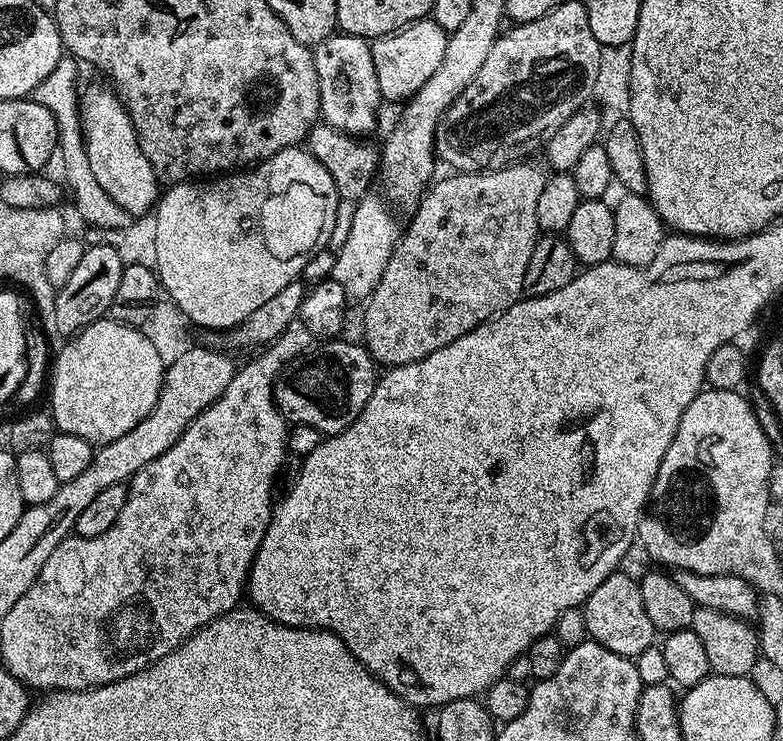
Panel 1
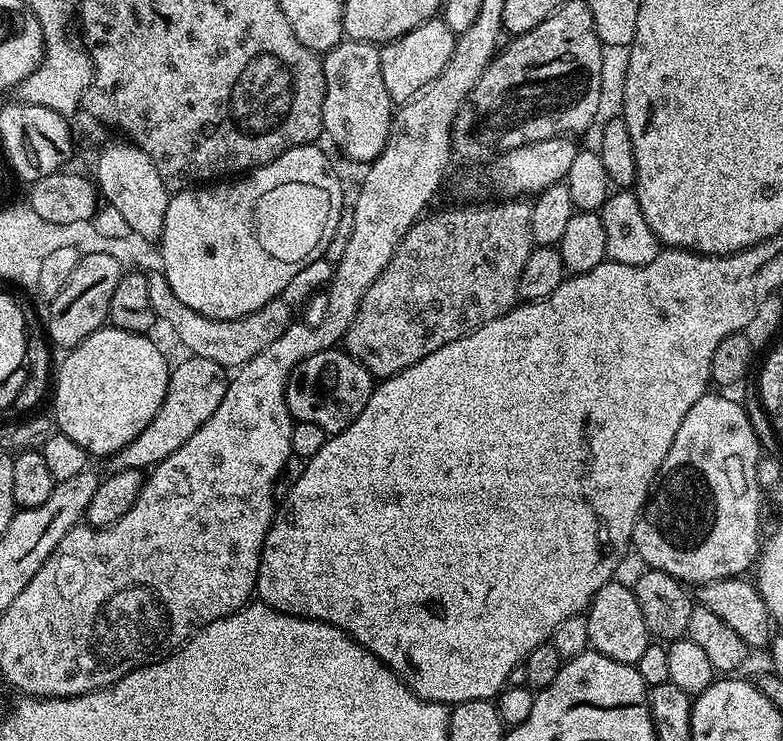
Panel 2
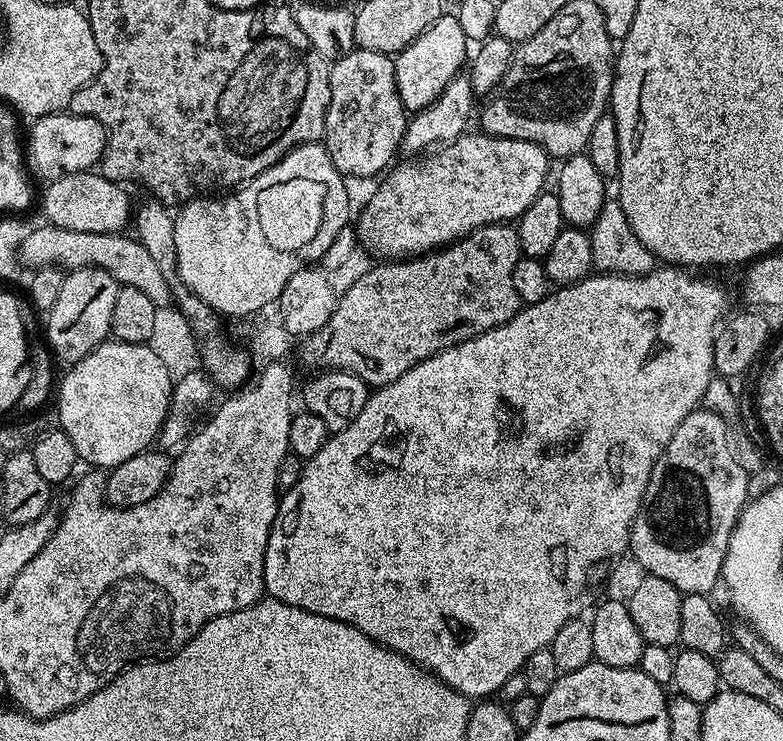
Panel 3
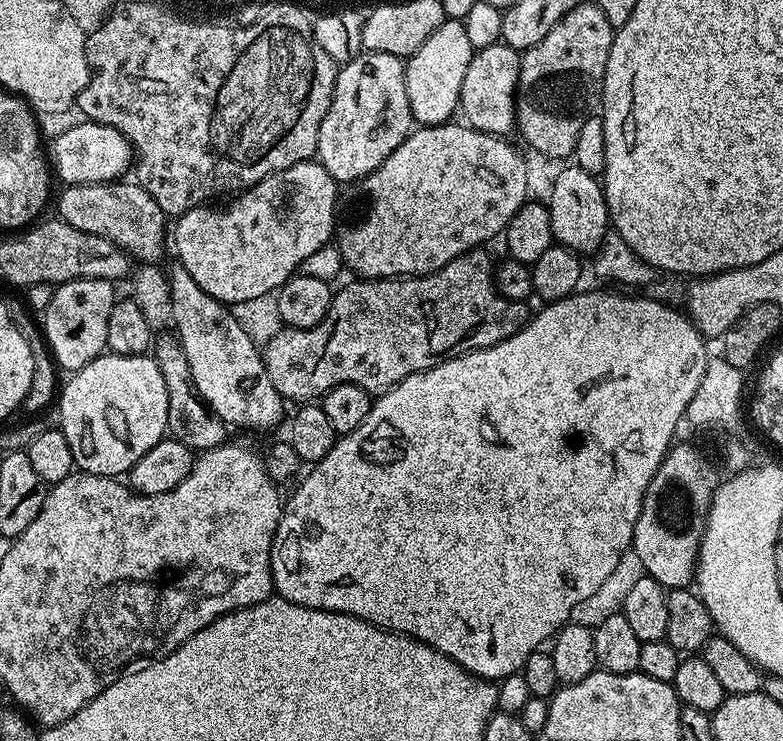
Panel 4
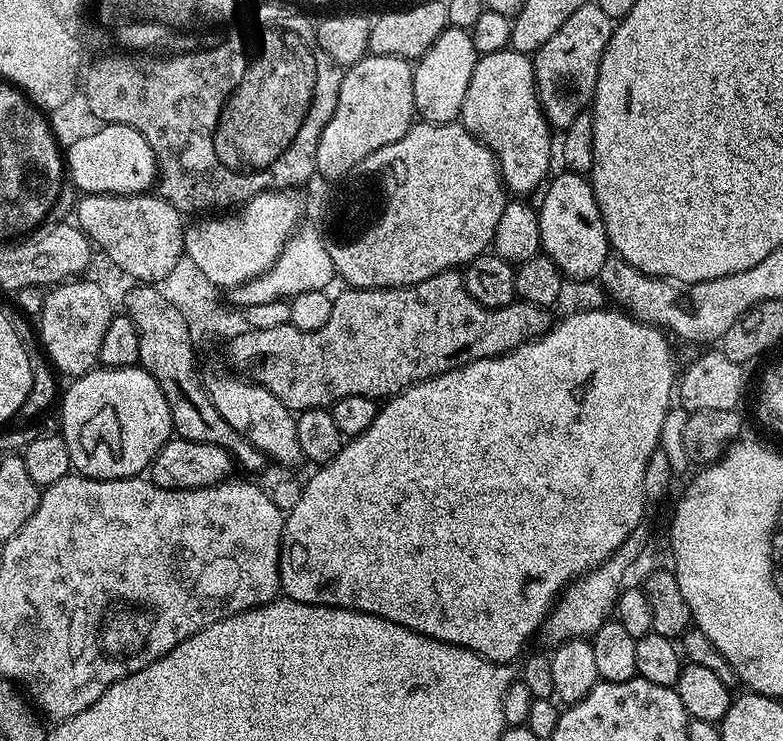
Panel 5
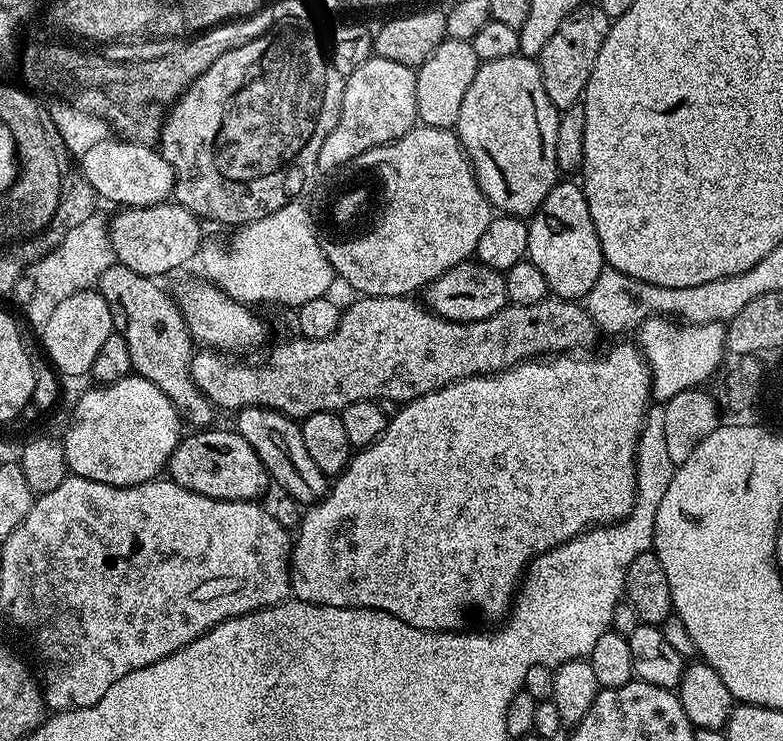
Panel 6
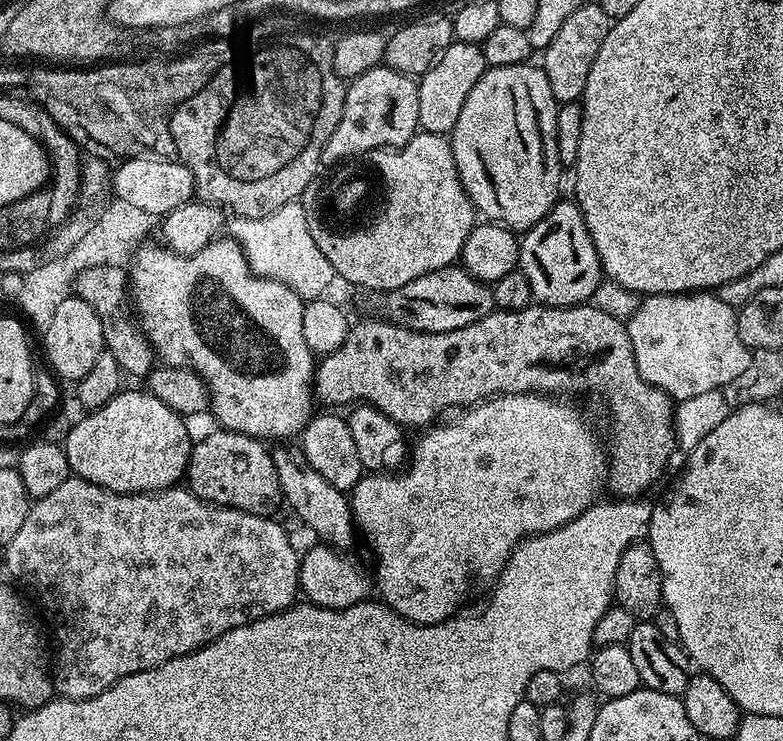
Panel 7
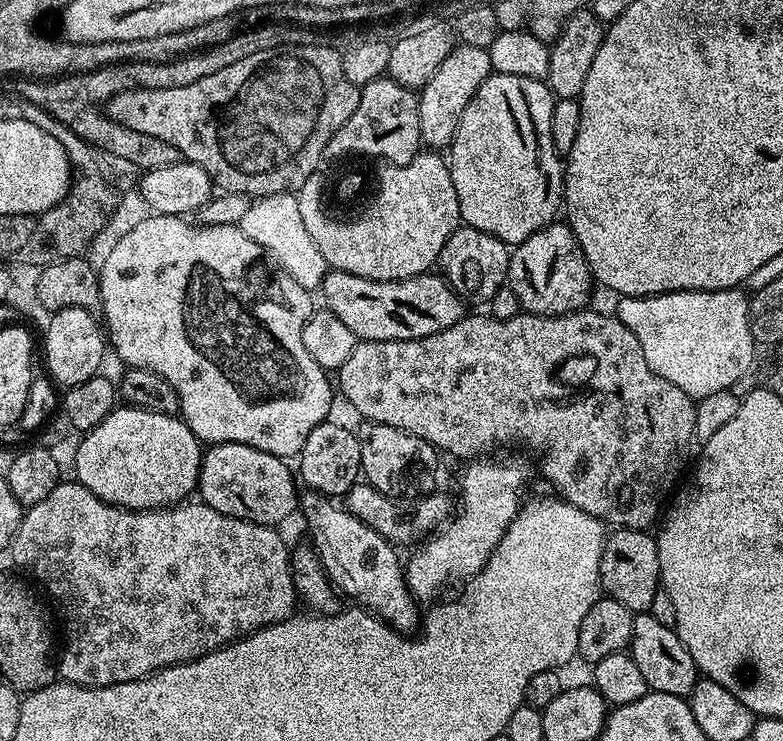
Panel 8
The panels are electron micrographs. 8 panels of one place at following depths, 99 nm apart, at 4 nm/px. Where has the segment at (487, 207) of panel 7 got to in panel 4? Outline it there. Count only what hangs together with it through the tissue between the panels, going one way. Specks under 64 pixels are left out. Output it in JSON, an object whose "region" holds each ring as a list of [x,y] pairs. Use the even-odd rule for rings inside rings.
{"region":[[[503,42],[491,44],[485,48],[475,49],[472,53],[470,67],[466,69],[466,79],[462,81],[462,94],[460,95],[459,111],[464,112],[463,119],[471,127],[480,132],[491,132],[493,136],[507,137],[508,131],[516,128],[516,87],[518,86],[518,74],[520,73],[521,53],[515,52],[509,44]]]}

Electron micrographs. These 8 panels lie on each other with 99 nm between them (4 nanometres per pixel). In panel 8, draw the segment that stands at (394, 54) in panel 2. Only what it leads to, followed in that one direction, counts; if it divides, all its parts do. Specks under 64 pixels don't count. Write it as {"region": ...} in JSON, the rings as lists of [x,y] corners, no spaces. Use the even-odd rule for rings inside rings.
{"region":[[[460,44],[453,48],[450,54],[446,54],[446,62],[442,62],[442,66],[438,66],[438,71],[434,73],[434,78],[430,78],[430,82],[426,82],[426,86],[419,89],[418,92],[420,102],[418,106],[420,139],[429,149],[444,150],[451,145],[452,136],[456,133],[456,128],[462,118],[462,110],[466,110],[466,106],[470,106],[470,98],[474,98],[478,86],[482,86],[482,82],[486,82],[486,78],[491,75],[493,75],[492,63],[486,48]]]}

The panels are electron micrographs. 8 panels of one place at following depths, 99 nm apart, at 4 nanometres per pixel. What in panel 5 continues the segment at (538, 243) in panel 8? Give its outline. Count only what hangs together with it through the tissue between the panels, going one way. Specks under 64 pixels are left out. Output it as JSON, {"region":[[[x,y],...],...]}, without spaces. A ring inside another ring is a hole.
{"region":[[[567,170],[561,173],[561,176],[551,177],[550,183],[543,189],[544,201],[538,204],[540,247],[543,255],[552,259],[569,281],[595,281],[610,255],[606,226],[602,222],[589,177]]]}

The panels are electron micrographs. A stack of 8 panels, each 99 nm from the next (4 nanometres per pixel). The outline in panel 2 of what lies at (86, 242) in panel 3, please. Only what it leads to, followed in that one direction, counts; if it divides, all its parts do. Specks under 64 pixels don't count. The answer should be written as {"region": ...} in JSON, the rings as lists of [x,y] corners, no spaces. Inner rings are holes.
{"region":[[[163,272],[147,273],[150,286],[150,302],[156,311],[156,319],[161,325],[169,324],[172,332],[188,347],[187,351],[198,358],[210,358],[210,362],[218,362],[221,370],[238,370],[250,358],[262,354],[270,342],[278,342],[282,334],[293,323],[293,309],[283,298],[277,298],[266,302],[258,310],[246,314],[242,318],[230,318],[229,320],[215,320],[198,314],[198,310],[190,310],[186,302],[178,299],[178,294],[170,290],[170,282],[166,282]]]}

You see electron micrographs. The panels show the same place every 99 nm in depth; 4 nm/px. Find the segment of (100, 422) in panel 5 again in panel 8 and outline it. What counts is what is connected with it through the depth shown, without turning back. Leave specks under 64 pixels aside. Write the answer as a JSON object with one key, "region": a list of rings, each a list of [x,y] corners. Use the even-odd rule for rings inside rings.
{"region":[[[118,406],[98,426],[79,437],[75,479],[107,504],[119,508],[167,508],[187,501],[200,483],[202,444],[179,415],[154,414],[150,410]]]}

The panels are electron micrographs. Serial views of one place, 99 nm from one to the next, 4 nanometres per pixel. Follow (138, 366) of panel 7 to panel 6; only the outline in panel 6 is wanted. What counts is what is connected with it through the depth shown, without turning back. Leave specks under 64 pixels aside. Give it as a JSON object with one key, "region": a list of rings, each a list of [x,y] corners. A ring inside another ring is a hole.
{"region":[[[115,262],[101,273],[98,291],[112,311],[113,329],[126,338],[132,372],[154,382],[154,386],[158,386],[158,390],[170,398],[185,425],[193,424],[191,427],[196,430],[207,429],[215,421],[212,419],[218,412],[190,378],[194,341],[181,309],[156,284],[159,283],[153,277],[135,273],[126,265]]]}

